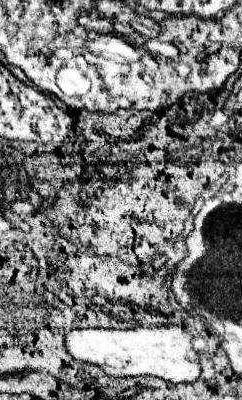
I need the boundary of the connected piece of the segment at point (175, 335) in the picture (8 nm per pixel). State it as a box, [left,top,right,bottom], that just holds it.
[65,326,201,384]

